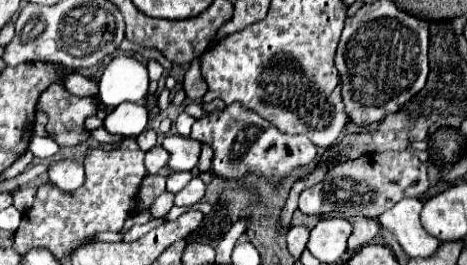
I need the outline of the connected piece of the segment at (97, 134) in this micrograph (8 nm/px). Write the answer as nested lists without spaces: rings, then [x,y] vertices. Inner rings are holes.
[[[104,126],[92,130],[90,134],[92,134],[94,140],[98,140],[98,142],[102,142],[102,144],[118,144],[118,142],[122,140],[122,136],[118,136],[118,134],[110,134]]]

